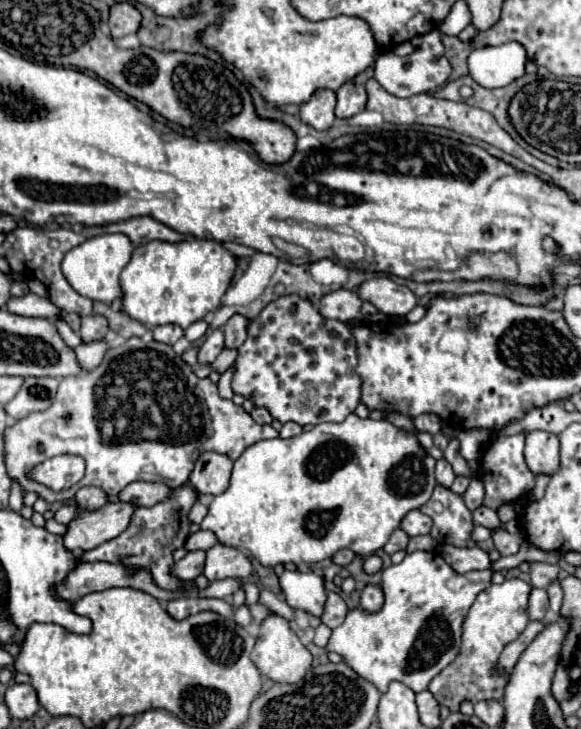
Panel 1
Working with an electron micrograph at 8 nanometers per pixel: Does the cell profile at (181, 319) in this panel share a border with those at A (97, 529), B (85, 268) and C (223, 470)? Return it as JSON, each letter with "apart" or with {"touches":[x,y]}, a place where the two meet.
{"A":"apart","B":{"touches":[121,273]},"C":"apart"}

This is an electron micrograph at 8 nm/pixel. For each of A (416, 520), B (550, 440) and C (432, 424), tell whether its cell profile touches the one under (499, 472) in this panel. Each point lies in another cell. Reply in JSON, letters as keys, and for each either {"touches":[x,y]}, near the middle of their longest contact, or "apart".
{"A":"apart","B":{"touches":[524,458]},"C":"apart"}

